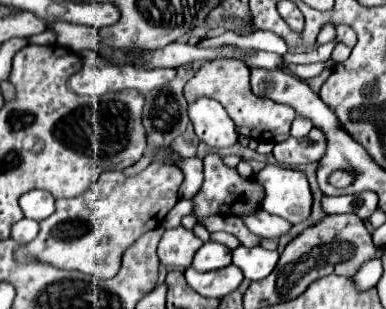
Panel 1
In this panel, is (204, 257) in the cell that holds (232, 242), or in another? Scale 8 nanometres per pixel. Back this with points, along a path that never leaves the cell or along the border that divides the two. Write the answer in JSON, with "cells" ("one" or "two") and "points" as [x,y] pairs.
{"cells":"two","points":[[210,240],[213,240],[214,242],[219,242],[220,244],[224,244],[224,246],[227,246],[232,252]]}

